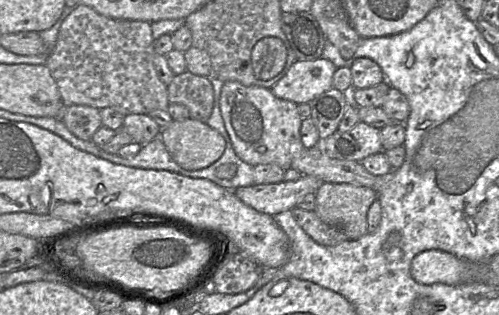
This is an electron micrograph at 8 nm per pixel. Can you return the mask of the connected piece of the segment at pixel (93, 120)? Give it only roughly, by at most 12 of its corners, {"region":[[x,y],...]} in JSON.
{"region":[[71,105],[55,118],[72,134],[91,140],[102,126],[100,110]]}

